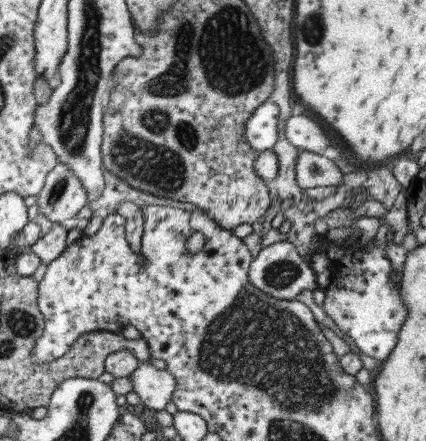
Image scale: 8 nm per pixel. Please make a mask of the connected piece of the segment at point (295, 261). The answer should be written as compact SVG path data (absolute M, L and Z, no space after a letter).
M290 241L276 242L262 247L258 256L250 262L248 277L254 287L276 299L294 300L302 290L318 288L314 270L307 264L307 260L296 249L298 246Z

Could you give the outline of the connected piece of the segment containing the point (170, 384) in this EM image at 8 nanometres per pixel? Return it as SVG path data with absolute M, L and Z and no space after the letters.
M149 362L141 366L128 378L132 380L134 392L140 397L140 402L156 411L164 410L172 400L172 394L177 386L174 376L167 370L158 370Z

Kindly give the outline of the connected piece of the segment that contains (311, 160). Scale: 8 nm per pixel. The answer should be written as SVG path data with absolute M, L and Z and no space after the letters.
M301 151L296 158L296 182L300 188L336 188L342 184L342 176L332 158L310 151Z

